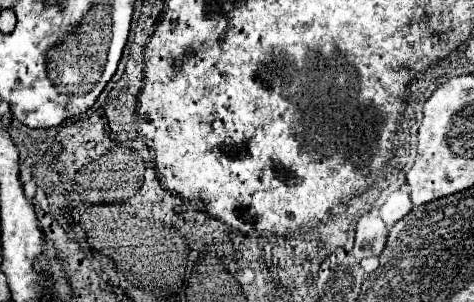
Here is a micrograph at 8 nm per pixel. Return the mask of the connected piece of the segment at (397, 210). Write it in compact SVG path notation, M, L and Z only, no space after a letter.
M408 185L388 193L386 201L380 205L380 215L388 227L392 227L398 219L402 219L412 209L412 201L408 197Z

